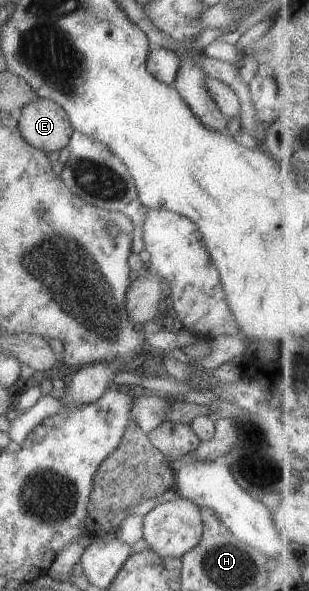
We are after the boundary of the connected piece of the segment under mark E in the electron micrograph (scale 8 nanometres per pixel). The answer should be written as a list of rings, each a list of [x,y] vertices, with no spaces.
[[[37,98],[17,116],[22,137],[46,153],[66,148],[75,130],[66,111],[49,99]]]

